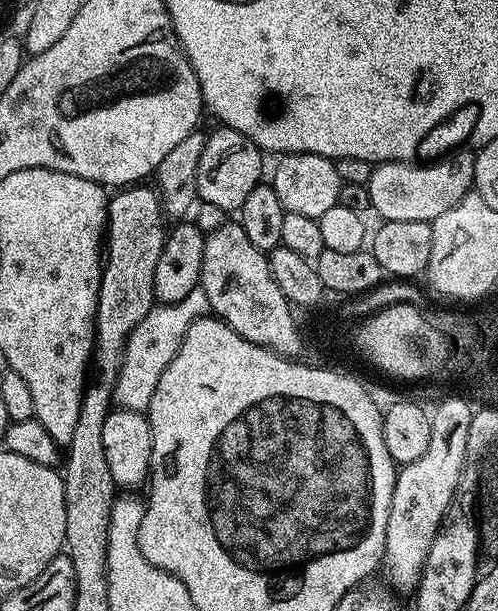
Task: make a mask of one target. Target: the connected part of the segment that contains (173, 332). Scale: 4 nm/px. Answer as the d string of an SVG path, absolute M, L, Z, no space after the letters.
M200 288L183 296L183 300L178 302L154 304L151 312L139 320L129 337L129 344L125 348L125 363L121 366L121 374L115 384L114 403L123 410L148 411L151 396L155 396L155 387L159 385L159 376L163 376L163 372L167 372L167 364L175 360L175 352L179 352L183 344L187 328L191 328L195 320L210 317L210 314L207 292Z

